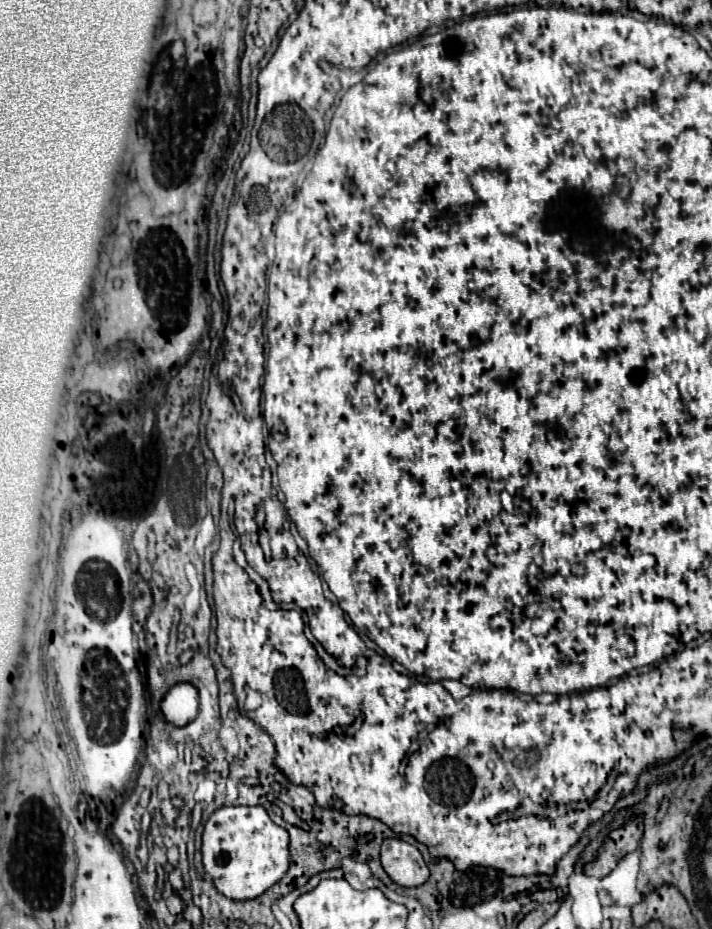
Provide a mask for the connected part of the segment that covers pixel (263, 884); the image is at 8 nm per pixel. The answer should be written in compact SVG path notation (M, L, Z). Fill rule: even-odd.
M222 807L210 815L202 835L202 861L216 889L234 901L262 895L280 881L290 867L288 831L276 825L264 807Z

